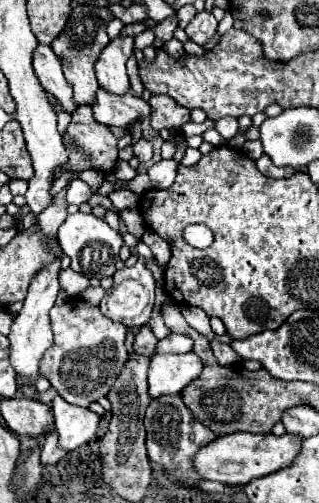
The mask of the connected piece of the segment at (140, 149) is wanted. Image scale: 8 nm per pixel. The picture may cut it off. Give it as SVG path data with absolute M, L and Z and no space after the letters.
M139 140L139 142L133 146L133 154L139 158L139 162L149 162L151 156L153 156L153 146L151 146L151 142Z

